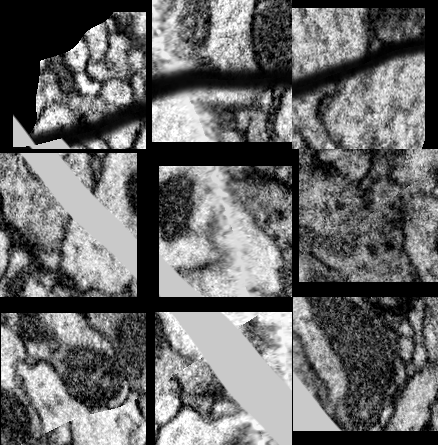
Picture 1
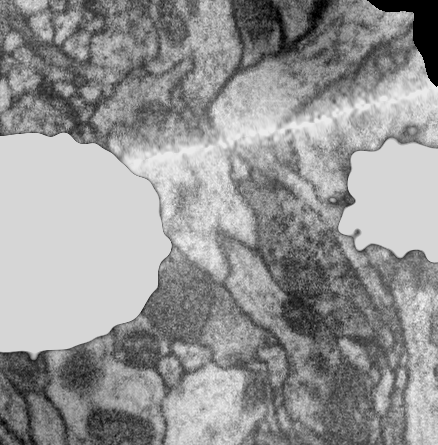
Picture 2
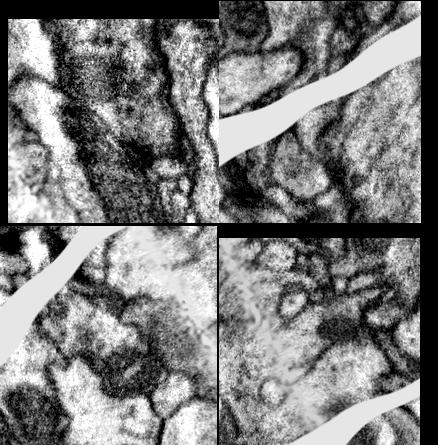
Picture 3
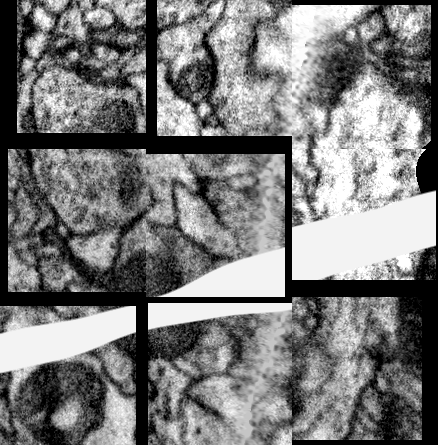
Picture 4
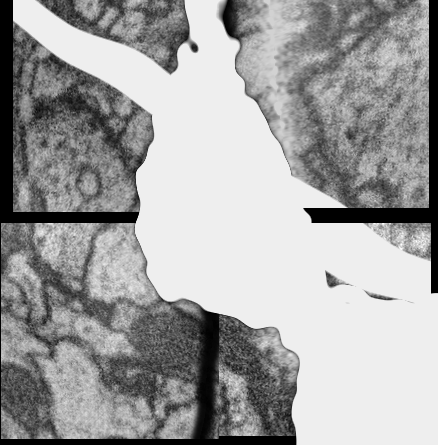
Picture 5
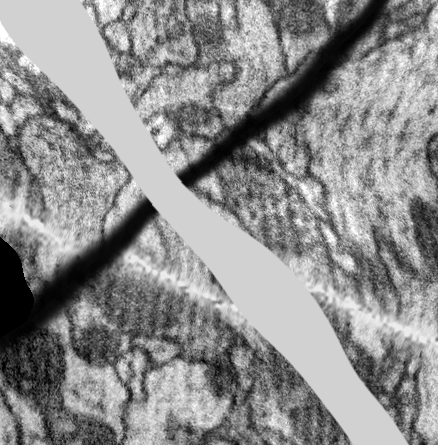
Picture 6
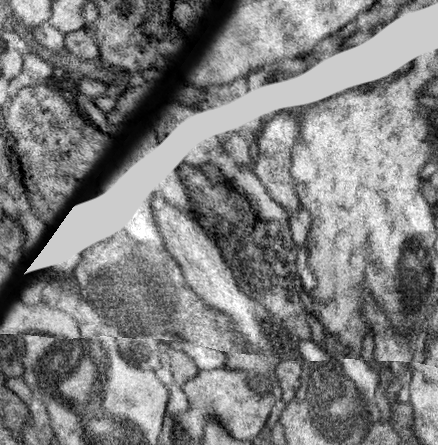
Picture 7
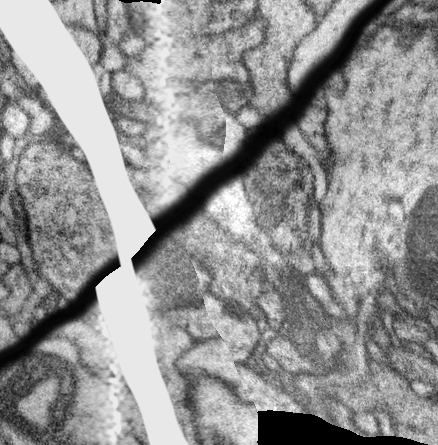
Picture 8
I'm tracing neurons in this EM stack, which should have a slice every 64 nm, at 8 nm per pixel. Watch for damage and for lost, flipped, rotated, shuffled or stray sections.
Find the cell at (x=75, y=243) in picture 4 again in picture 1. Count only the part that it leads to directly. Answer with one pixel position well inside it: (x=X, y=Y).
(x=163, y=222)

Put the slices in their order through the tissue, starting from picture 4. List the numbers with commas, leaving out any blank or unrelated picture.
4, 8, 7, 6, 2, 5, 3, 1

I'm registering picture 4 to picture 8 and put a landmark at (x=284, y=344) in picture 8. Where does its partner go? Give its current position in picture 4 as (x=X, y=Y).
(x=280, y=402)

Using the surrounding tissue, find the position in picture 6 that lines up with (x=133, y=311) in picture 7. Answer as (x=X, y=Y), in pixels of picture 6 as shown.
(x=139, y=307)

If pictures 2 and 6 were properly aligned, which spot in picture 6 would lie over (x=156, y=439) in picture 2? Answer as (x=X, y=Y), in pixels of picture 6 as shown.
(x=115, y=442)

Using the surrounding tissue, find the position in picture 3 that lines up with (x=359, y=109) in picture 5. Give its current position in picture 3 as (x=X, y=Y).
(x=358, y=157)

